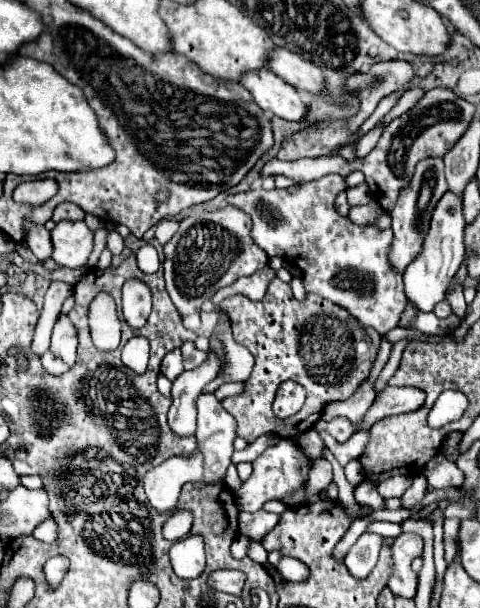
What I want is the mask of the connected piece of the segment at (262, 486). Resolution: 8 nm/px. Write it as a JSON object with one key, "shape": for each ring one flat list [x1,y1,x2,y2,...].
{"shape":[[280,438,274,446,266,448,264,454,260,454,254,462,252,462,252,476,242,482,242,486,234,492,236,504,240,510,246,512,256,512,264,506,264,502,268,500,280,500,286,494,292,494,296,490,304,490,306,488,306,474,304,468,308,466,308,458,300,452,300,448,296,444,292,444,292,440]]}

